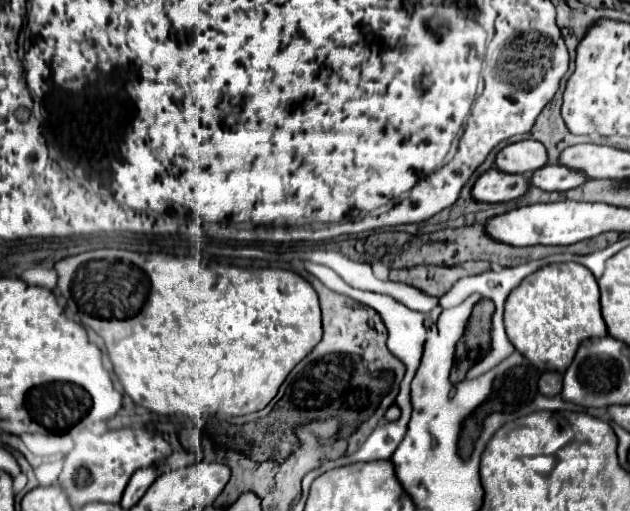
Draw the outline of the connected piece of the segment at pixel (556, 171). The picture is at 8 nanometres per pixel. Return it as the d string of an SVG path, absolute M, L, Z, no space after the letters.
M546 164L544 168L538 168L530 176L530 188L540 188L540 190L570 190L574 186L580 186L586 182L586 176L580 172L572 172L570 168L562 168L558 164L550 166Z

